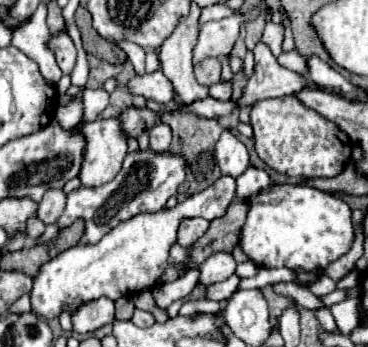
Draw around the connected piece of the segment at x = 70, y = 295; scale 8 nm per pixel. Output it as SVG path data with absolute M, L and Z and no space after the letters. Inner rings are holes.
M220 176L216 184L190 196L176 208L160 210L156 214L138 214L116 226L94 246L80 242L68 248L66 252L44 264L44 268L40 268L38 276L34 278L34 286L30 292L32 312L44 318L54 318L62 310L72 312L82 302L100 296L118 300L130 292L148 290L152 286L152 280L156 280L156 276L160 276L160 272L164 272L164 268L168 266L168 250L176 242L176 230L180 220L188 216L202 216L206 220L214 220L226 212L234 194L236 178Z

